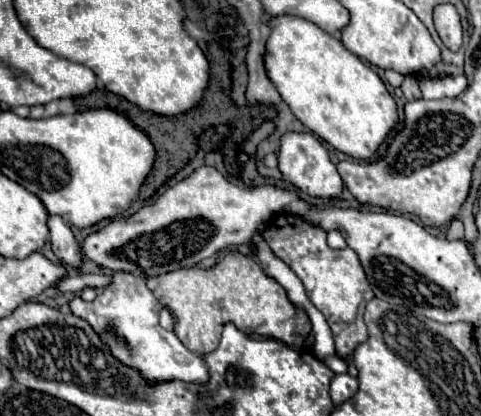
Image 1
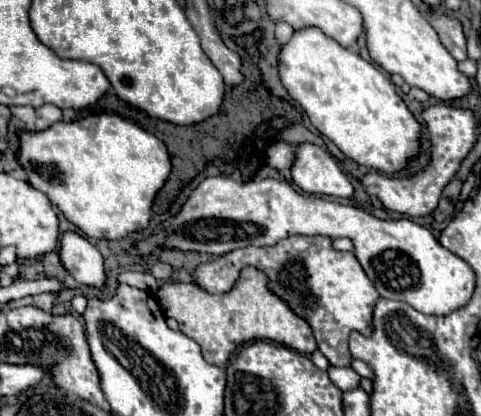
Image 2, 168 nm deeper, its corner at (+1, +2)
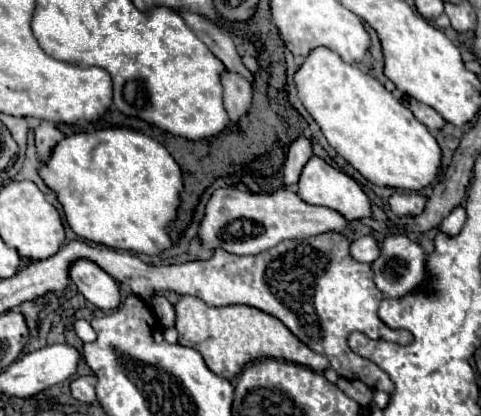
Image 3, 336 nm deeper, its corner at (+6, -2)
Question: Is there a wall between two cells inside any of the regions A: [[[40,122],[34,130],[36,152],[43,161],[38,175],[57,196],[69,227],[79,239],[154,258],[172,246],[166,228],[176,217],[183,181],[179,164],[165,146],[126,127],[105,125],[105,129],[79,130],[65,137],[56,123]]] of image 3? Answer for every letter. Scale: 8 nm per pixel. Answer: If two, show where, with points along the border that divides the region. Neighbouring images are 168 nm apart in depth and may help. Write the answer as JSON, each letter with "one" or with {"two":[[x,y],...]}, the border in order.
{"A":{"two":[[64,136],[52,147],[50,154],[42,160]]}}

